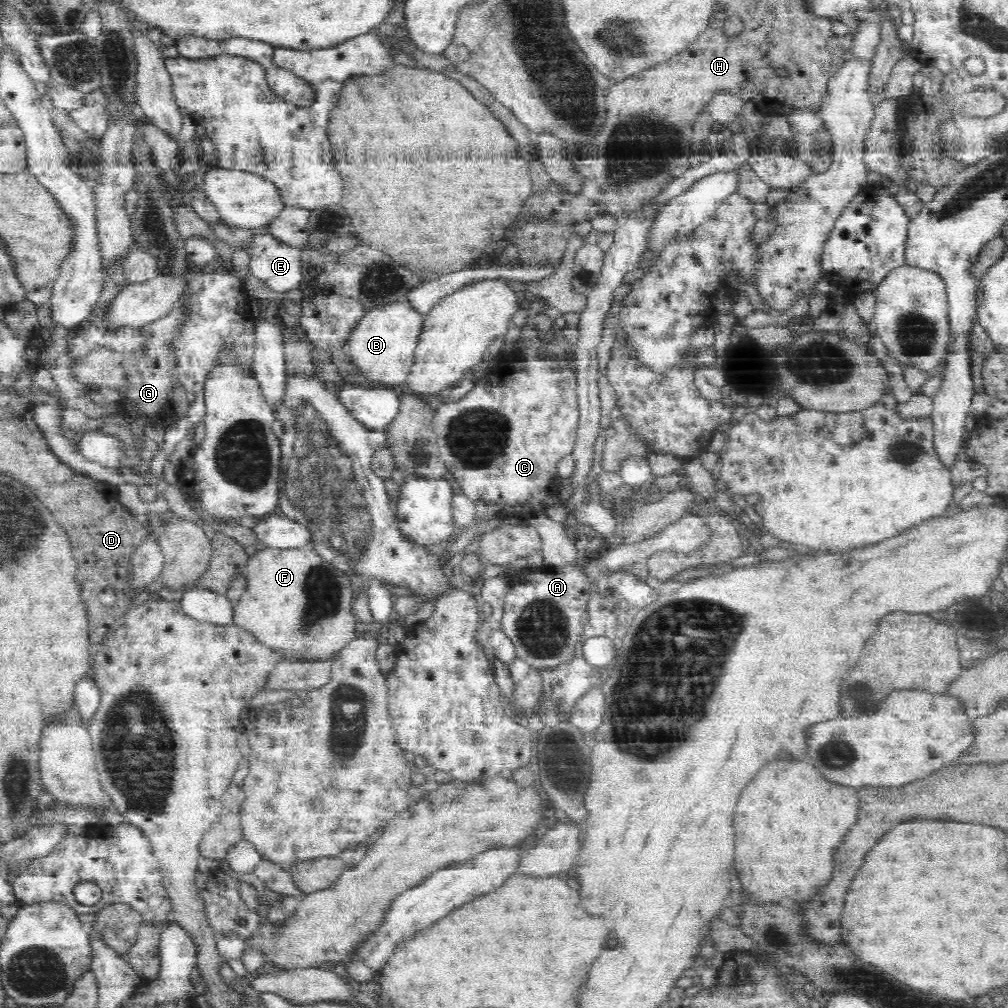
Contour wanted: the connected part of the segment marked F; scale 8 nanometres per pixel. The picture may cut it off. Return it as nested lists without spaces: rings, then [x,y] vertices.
[[[311,543],[300,548],[279,549],[267,547],[252,555],[242,575],[246,579],[246,590],[238,602],[232,606],[232,620],[264,644],[276,651],[282,660],[288,662],[314,662],[332,660],[357,636],[356,615],[352,612],[352,602],[356,593],[352,590],[350,571],[324,560]]]

